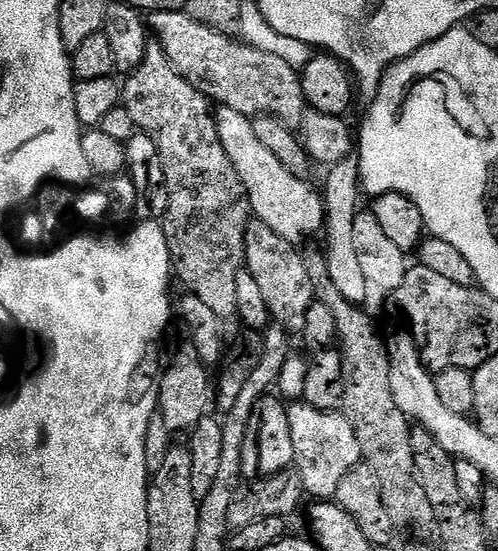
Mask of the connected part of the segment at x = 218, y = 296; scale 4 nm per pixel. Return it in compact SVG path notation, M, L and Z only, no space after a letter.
M159 46L149 47L148 53L144 55L144 60L136 67L136 71L131 73L122 84L122 106L130 110L130 118L134 118L137 129L143 135L148 136L158 146L158 154L164 163L164 177L168 183L168 212L163 216L164 233L168 239L168 249L172 255L172 270L175 279L181 280L206 307L213 317L220 322L237 319L236 307L238 306L238 274L245 271L245 256L247 254L248 225L250 223L250 209L248 204L247 192L243 188L242 179L238 176L238 170L234 168L234 163L230 162L226 150L218 136L218 126L214 115L213 105L208 97L202 95L190 82L186 82L184 76L179 76L176 68L168 60L168 55Z

